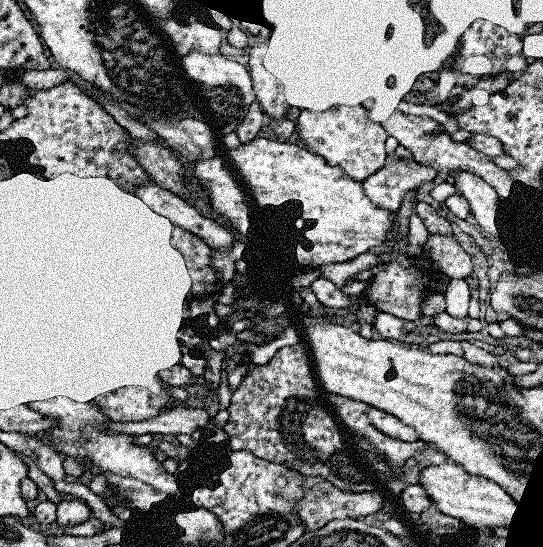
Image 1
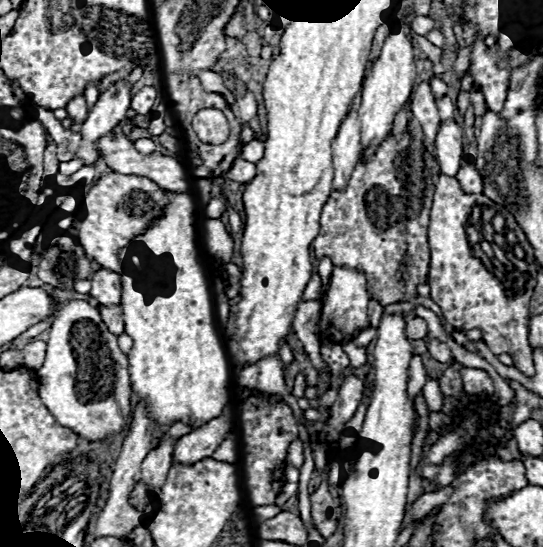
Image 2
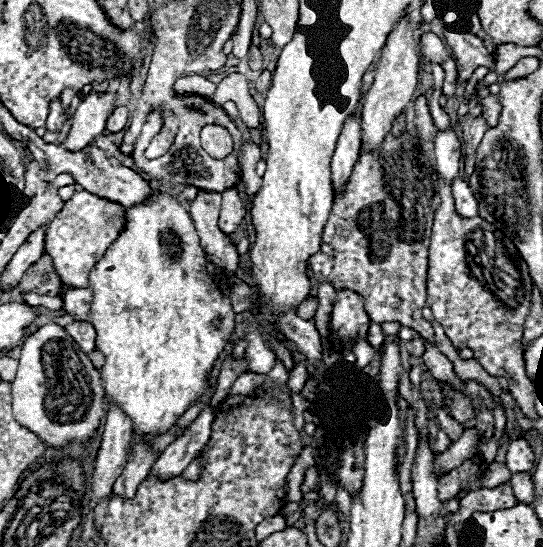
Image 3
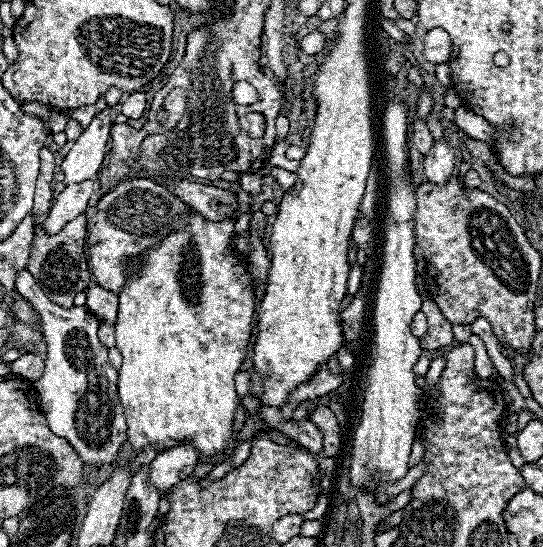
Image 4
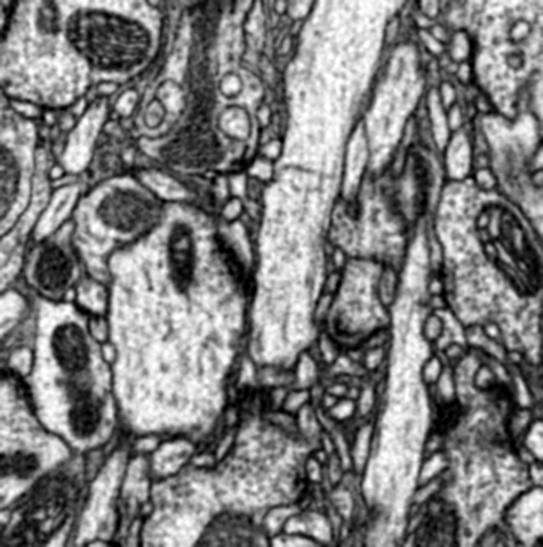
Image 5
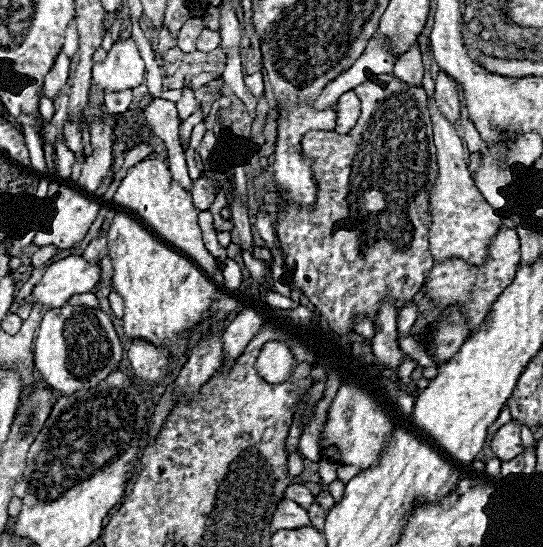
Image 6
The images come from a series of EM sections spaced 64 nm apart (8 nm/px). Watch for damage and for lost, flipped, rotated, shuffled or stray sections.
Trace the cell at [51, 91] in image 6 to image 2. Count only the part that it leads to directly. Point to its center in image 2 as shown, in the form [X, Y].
[77, 111]

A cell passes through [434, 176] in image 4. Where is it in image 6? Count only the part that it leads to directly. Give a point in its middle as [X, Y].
[448, 103]

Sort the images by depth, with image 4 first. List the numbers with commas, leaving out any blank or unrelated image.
4, 5, 2, 3, 1, 6

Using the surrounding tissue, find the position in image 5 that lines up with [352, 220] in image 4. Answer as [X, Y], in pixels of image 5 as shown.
[329, 217]

